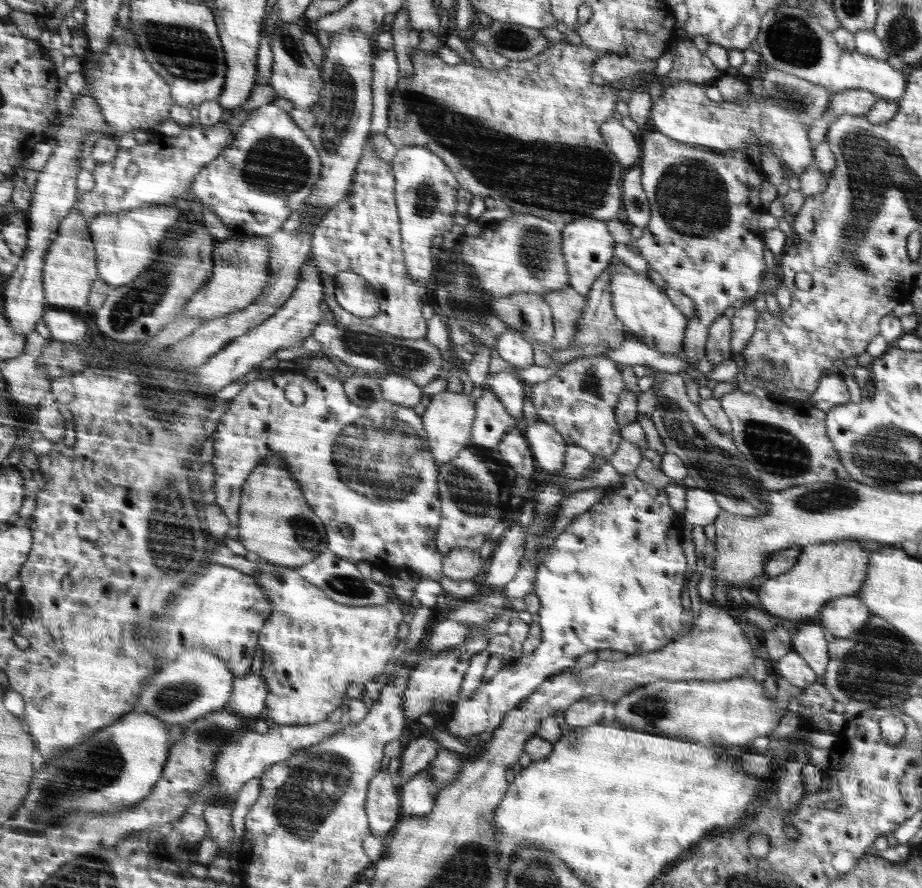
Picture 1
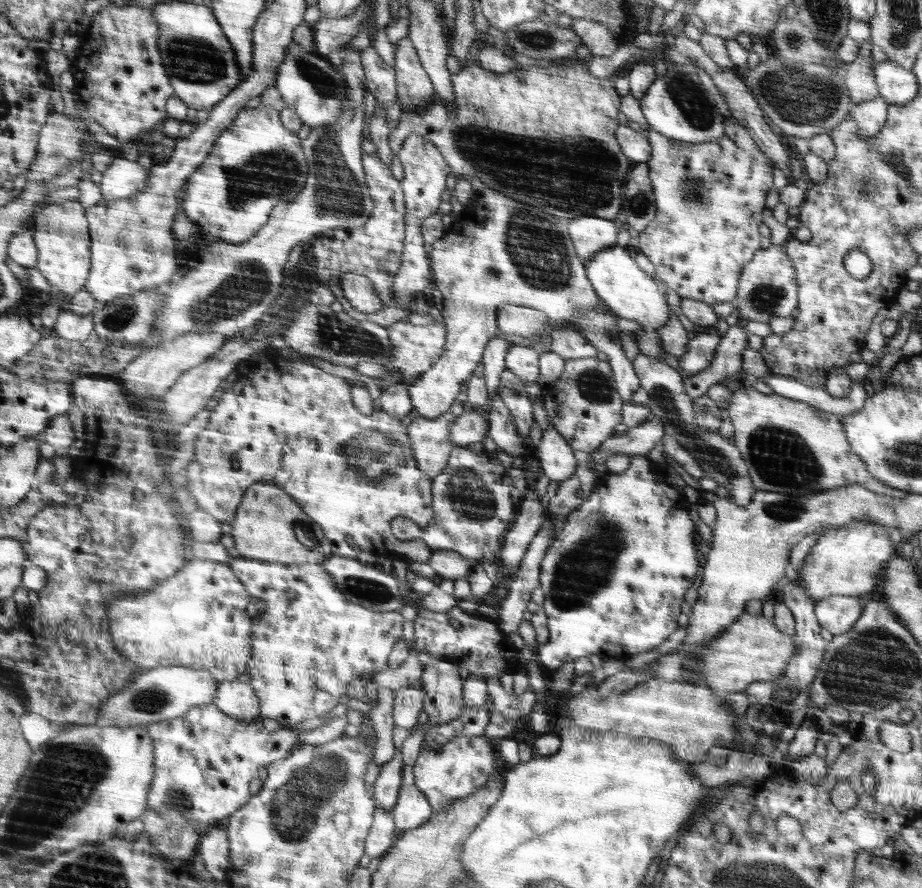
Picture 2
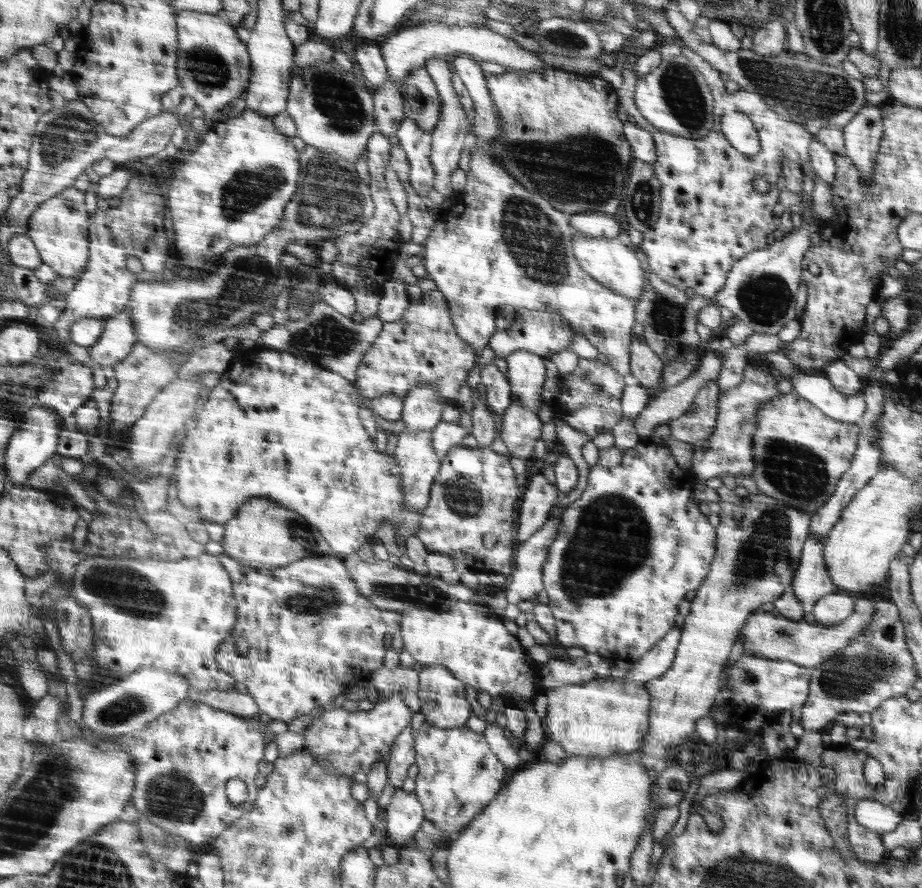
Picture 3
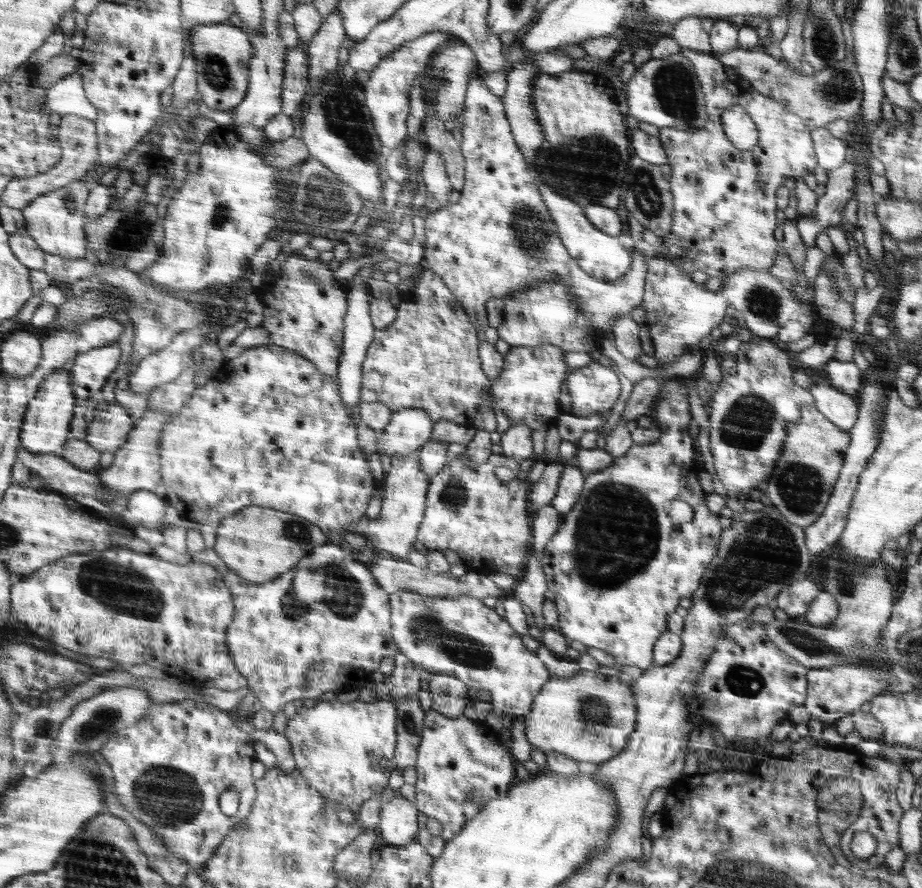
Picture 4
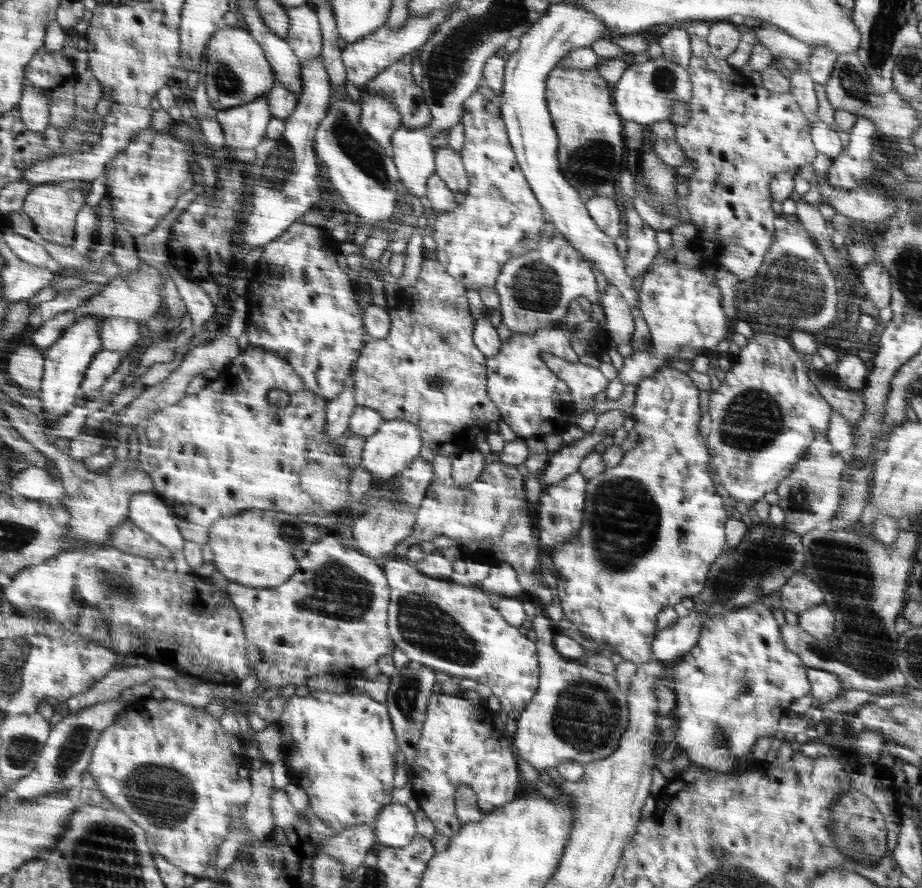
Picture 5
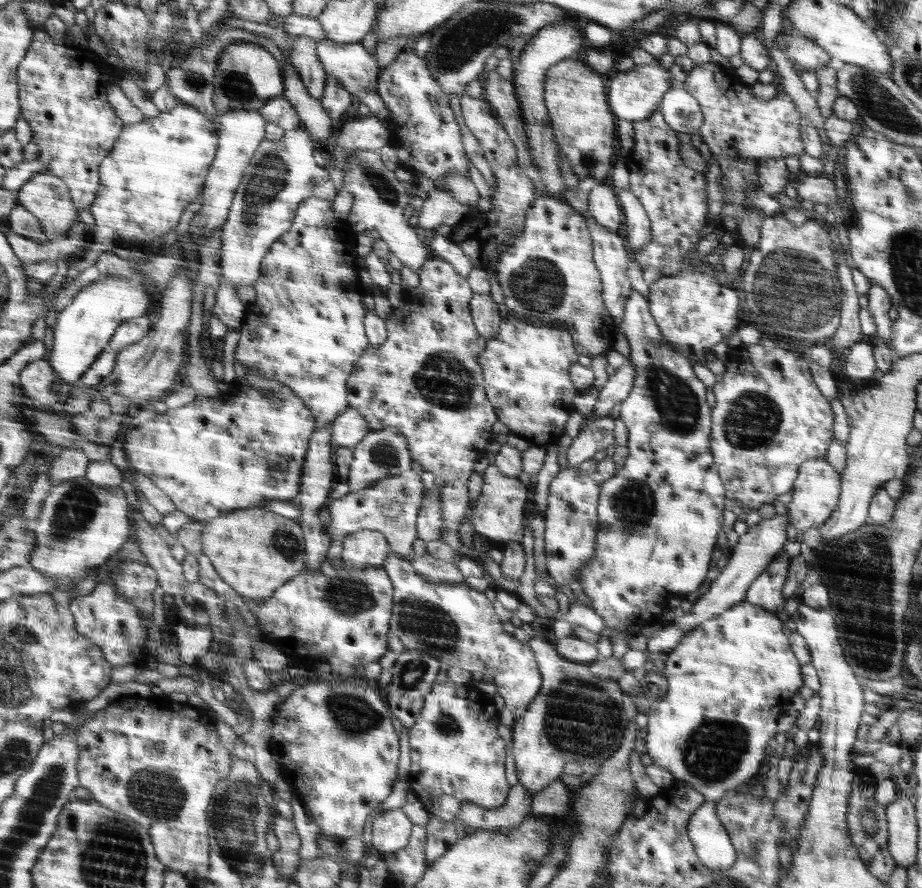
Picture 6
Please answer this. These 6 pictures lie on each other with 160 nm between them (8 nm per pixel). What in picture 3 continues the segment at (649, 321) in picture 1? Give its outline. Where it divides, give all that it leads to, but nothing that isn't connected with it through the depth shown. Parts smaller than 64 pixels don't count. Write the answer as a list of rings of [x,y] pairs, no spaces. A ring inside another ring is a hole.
[[[572,230],[572,234],[573,254],[577,257],[581,267],[601,285],[620,291],[626,299],[632,299],[637,304],[640,301],[642,288],[644,288],[644,270],[640,268],[640,262],[634,256],[635,252],[630,252],[632,248],[628,248],[628,245],[624,246],[624,243],[616,238],[590,237],[576,230]]]

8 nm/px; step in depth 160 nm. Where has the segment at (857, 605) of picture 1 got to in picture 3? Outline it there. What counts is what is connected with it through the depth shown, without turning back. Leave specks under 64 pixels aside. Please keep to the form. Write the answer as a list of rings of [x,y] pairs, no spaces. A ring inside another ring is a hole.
[[[833,592],[816,601],[812,616],[819,624],[834,626],[845,621],[856,608],[856,597],[846,592]]]

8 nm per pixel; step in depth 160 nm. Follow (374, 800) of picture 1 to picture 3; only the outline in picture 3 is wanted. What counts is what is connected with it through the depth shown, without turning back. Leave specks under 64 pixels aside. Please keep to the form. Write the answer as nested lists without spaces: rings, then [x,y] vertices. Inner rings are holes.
[[[406,726],[397,736],[386,760],[387,785],[402,789],[404,780],[408,778],[408,768],[415,762],[414,737],[411,726]]]

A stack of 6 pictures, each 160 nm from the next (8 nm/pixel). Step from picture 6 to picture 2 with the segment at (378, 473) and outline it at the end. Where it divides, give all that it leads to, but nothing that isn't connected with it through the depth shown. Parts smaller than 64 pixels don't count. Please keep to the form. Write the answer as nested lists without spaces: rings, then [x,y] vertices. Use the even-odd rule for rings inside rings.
[[[487,187],[482,193],[475,194],[473,201],[474,211],[468,210],[468,206],[458,208],[455,223],[444,232],[442,238],[432,244],[432,286],[442,292],[445,309],[439,316],[448,327],[448,342],[445,352],[432,368],[407,387],[413,408],[420,417],[436,418],[448,412],[454,400],[462,397],[465,383],[483,359],[485,346],[494,337],[495,320],[502,305],[526,306],[532,310],[540,310],[556,329],[568,328],[568,324],[570,328],[578,325],[578,332],[598,351],[608,355],[621,401],[623,404],[630,403],[634,392],[641,388],[639,375],[633,369],[633,363],[624,356],[619,343],[619,333],[622,330],[617,326],[618,314],[612,313],[610,307],[606,307],[588,279],[588,271],[569,235],[569,221],[554,217],[536,207],[524,206],[506,196],[505,192]]]

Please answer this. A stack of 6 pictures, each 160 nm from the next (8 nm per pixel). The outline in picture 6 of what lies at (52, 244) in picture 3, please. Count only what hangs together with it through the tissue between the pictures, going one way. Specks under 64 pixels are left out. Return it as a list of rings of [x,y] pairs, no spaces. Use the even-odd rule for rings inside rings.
[[[51,171],[42,172],[19,192],[19,202],[34,213],[43,224],[51,240],[64,239],[76,220],[73,198],[69,187]]]

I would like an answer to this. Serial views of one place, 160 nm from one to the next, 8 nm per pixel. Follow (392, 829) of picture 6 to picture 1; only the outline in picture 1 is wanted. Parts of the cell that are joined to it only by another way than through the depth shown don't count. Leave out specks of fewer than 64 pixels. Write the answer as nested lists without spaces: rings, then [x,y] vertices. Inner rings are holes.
[[[422,769],[404,787],[400,788],[401,817],[420,817],[432,810],[439,790],[434,788],[430,777],[427,770]]]

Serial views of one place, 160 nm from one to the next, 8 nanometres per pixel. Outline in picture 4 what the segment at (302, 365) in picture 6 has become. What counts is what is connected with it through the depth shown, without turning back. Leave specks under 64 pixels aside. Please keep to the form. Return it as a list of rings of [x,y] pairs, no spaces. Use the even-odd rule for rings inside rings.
[[[296,251],[288,255],[281,267],[280,281],[264,281],[256,290],[259,302],[263,305],[264,320],[261,322],[269,332],[269,344],[293,350],[296,354],[313,362],[317,369],[328,377],[334,377],[340,369],[340,354],[344,352],[344,320],[346,318],[346,294],[340,284],[334,280],[328,264],[319,258],[304,259]]]

